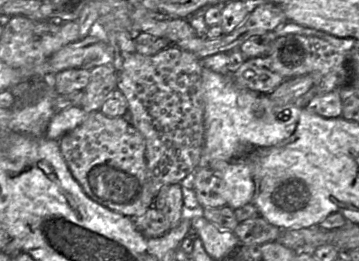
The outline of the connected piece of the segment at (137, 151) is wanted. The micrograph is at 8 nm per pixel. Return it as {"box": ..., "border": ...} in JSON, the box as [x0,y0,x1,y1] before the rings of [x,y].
{"box":[59,112,154,218],"border":[[[90,112],[80,125],[59,139],[59,147],[72,176],[96,203],[129,218],[143,215],[154,205],[146,174],[145,140],[122,117]]]}

